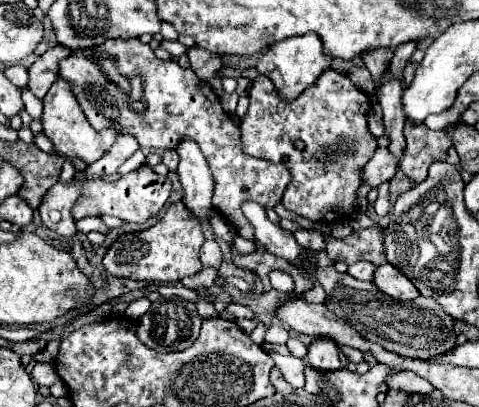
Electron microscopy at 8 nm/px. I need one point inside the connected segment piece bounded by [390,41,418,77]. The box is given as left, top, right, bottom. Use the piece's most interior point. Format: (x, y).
(402, 53)

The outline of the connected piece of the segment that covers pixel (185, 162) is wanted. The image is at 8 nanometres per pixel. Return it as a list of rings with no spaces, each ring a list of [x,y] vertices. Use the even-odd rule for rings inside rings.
[[[190,137],[180,139],[176,153],[180,155],[178,175],[184,187],[184,203],[194,217],[208,217],[212,209],[212,173],[210,167],[198,147],[198,143]]]

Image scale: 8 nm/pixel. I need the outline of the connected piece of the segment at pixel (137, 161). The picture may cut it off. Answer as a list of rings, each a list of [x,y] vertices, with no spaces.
[[[138,149],[138,151],[136,151],[136,155],[132,155],[132,157],[130,157],[130,159],[128,159],[128,161],[126,161],[126,163],[124,163],[120,169],[118,169],[118,173],[126,175],[126,173],[130,173],[130,171],[138,169],[138,167],[144,163],[144,157],[146,157],[146,155],[144,155],[144,153]]]

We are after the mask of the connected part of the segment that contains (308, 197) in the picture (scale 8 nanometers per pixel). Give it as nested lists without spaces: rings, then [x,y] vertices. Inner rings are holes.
[[[328,69],[316,79],[312,87],[302,91],[294,101],[284,101],[266,75],[258,75],[252,81],[250,87],[250,109],[242,119],[242,147],[248,155],[266,159],[266,161],[284,161],[292,179],[284,191],[282,205],[296,213],[298,217],[306,217],[310,221],[318,223],[344,223],[350,221],[352,215],[356,215],[356,199],[358,199],[358,189],[362,185],[362,169],[368,163],[368,159],[374,155],[378,149],[378,139],[370,133],[368,129],[368,111],[370,111],[370,97],[360,91],[346,75]],[[300,139],[306,147],[300,151],[294,141]]]

